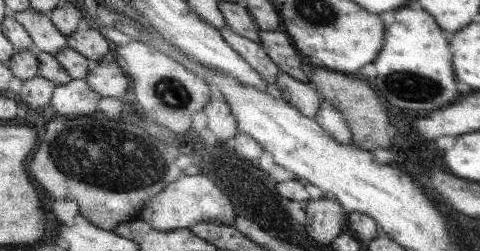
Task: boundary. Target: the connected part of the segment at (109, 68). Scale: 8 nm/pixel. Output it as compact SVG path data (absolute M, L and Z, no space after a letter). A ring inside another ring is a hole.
M102 59L91 63L84 79L97 94L109 98L121 98L129 88L129 77L116 61L107 63Z

